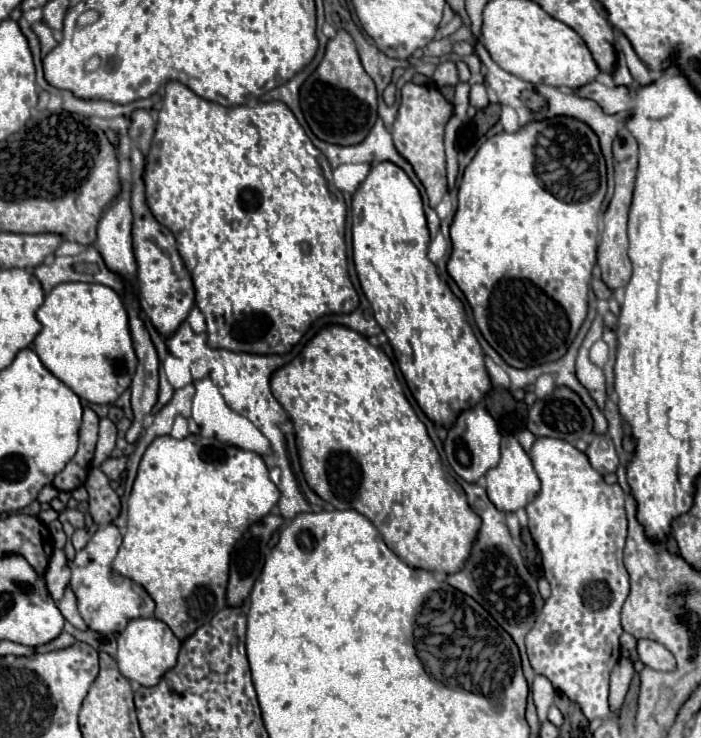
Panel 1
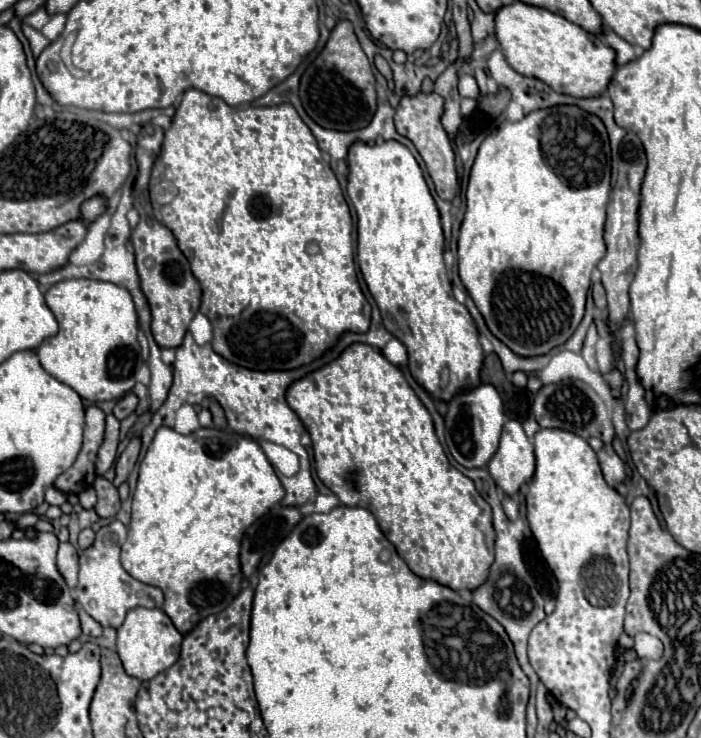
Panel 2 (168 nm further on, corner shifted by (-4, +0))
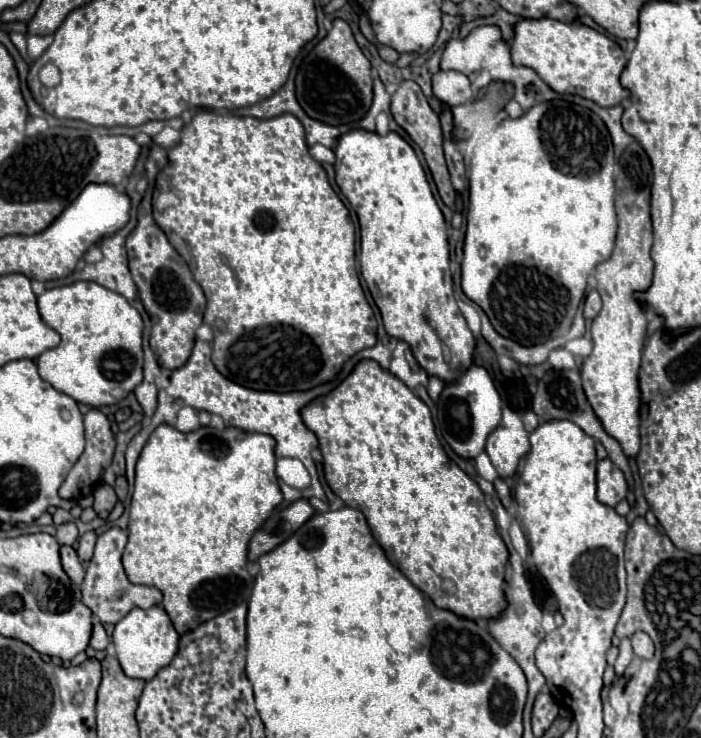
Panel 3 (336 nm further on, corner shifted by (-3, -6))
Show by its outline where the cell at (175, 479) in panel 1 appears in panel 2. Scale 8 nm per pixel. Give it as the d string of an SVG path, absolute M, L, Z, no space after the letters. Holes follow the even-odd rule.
M160 427L140 463L130 531L120 555L122 567L134 579L164 591L164 613L184 635L192 631L198 621L226 609L240 593L244 579L240 569L240 541L244 531L282 501L282 497L284 487L254 437L210 427L182 435L170 427Z

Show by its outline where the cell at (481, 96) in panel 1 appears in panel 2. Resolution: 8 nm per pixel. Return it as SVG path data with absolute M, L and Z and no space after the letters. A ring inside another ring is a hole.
M458 73L458 91L460 91L460 97L476 99L478 97L476 79L472 75L468 75L468 73Z

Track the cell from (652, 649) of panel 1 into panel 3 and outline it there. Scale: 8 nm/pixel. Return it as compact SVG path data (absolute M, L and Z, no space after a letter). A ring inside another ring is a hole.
M641 631L635 633L631 637L631 643L633 643L633 651L635 651L637 657L641 657L641 659L651 659L653 657L655 647L653 647L653 641L649 639L647 633L641 633Z

